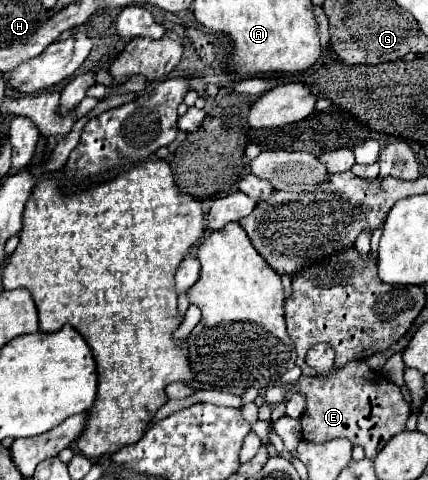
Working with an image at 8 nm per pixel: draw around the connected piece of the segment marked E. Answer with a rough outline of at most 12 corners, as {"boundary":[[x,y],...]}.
{"boundary":[[362,360],[300,376],[304,440],[374,458],[402,432],[400,386]]}

